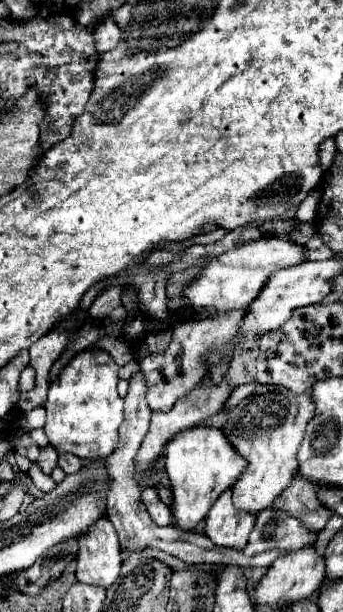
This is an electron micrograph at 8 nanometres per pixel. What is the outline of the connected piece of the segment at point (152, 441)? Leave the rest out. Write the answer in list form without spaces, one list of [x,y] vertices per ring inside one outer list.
[[[206,377],[206,379],[202,379],[202,383],[198,383],[198,387],[194,387],[186,397],[182,397],[182,401],[176,401],[174,407],[168,413],[152,411],[152,431],[148,431],[148,435],[142,441],[142,447],[140,447],[138,457],[136,457],[136,467],[154,461],[164,451],[164,447],[166,447],[166,443],[170,441],[172,435],[176,435],[182,429],[188,429],[188,427],[196,425],[198,421],[218,413],[228,397],[230,397],[230,387],[226,385],[226,379],[224,379],[222,385],[212,385],[210,379]]]

